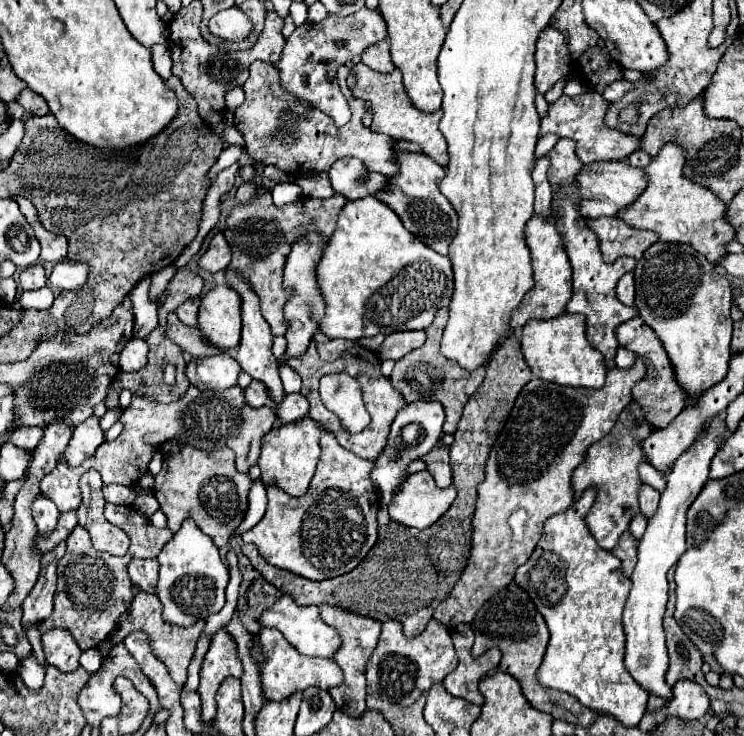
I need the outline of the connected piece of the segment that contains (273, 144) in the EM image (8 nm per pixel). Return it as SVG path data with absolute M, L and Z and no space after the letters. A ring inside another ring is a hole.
M254 61L250 65L250 77L244 83L246 101L234 111L234 125L244 137L244 149L262 165L274 165L288 175L308 175L322 173L332 167L334 161L342 157L358 157L364 161L366 169L392 177L396 173L394 161L394 139L374 133L372 129L362 125L364 103L358 97L352 97L352 91L346 87L348 69L342 65L337 70L338 84L352 107L352 119L344 127L336 127L334 121L320 113L320 109L312 109L306 101L288 95L288 91L280 85L280 73L274 65L264 61Z

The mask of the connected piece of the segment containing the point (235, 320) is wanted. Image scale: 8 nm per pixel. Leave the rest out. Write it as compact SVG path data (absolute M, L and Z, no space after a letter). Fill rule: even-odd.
M218 285L202 297L198 329L216 349L230 351L240 343L240 295L228 285Z

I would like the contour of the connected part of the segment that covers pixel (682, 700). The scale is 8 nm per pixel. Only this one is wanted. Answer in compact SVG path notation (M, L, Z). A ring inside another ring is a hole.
M678 681L674 685L674 697L666 705L666 711L670 715L682 717L682 719L702 719L710 711L708 695L700 685L694 681Z

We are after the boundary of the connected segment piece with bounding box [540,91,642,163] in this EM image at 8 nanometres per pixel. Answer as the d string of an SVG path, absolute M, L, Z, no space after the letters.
M586 91L580 97L566 97L562 95L556 103L548 107L548 115L542 119L540 137L546 133L556 133L560 137L570 137L576 141L576 153L584 163L594 161L620 161L628 157L632 151L640 149L640 137L632 137L630 133L620 133L618 129L612 129L604 125L604 117L608 113L608 101L594 93Z

